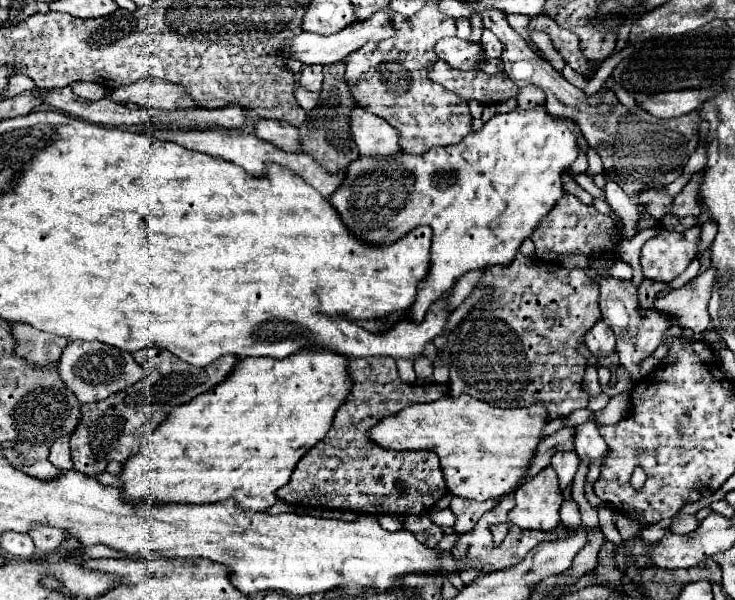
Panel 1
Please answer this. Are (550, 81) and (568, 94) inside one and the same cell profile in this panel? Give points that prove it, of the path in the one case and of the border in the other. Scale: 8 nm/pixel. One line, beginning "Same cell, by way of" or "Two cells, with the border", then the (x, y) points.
Same cell, by way of (558, 91)

